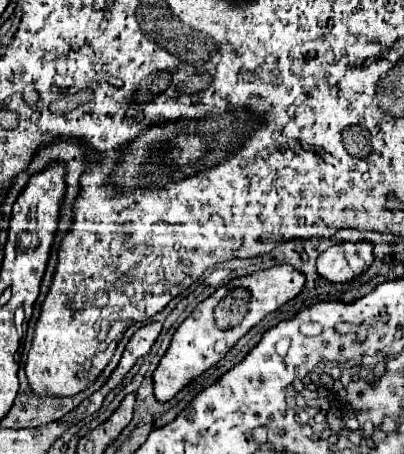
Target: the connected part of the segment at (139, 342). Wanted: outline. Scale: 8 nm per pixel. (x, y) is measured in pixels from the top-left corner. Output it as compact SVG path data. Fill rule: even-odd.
M151 322L151 324L141 326L141 328L131 336L131 340L127 342L125 352L123 352L123 356L121 356L121 360L119 360L119 366L111 372L111 376L107 378L107 382L105 382L97 392L91 394L91 398L89 398L89 408L83 408L85 414L93 414L93 412L97 412L97 410L101 408L103 398L105 398L117 384L121 384L123 376L131 370L131 366L133 366L141 356L145 356L145 354L151 350L151 346L153 346L153 342L157 340L161 328L163 328L161 322Z

